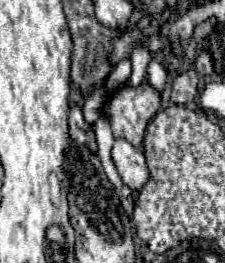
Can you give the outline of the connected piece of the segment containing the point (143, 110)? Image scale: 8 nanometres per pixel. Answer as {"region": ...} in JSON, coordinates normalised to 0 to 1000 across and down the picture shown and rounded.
{"region":[[[636,308],[609,331],[556,316],[458,399],[458,430],[484,445],[502,521],[564,529],[591,559],[627,559],[653,468],[716,414],[716,354]]]}

